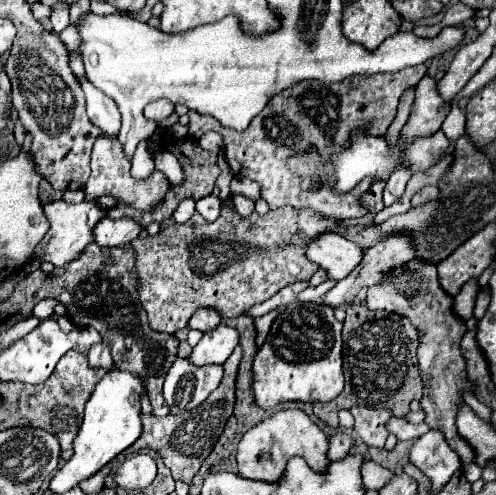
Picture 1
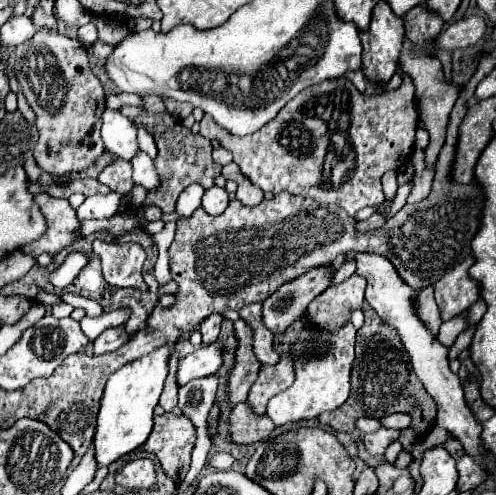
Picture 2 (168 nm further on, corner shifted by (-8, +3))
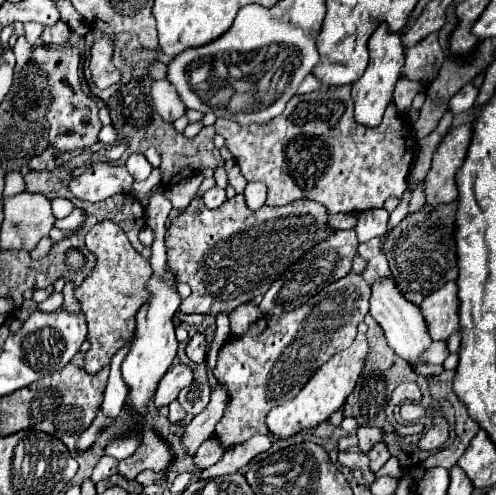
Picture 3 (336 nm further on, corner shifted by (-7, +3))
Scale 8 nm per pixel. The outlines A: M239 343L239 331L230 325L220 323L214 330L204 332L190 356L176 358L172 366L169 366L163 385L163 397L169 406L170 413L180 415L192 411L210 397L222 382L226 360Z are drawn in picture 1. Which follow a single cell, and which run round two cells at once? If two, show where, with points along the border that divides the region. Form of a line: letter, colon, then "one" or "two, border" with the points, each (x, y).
A: two, border (189, 356), (197, 364), (221, 363), (223, 365)

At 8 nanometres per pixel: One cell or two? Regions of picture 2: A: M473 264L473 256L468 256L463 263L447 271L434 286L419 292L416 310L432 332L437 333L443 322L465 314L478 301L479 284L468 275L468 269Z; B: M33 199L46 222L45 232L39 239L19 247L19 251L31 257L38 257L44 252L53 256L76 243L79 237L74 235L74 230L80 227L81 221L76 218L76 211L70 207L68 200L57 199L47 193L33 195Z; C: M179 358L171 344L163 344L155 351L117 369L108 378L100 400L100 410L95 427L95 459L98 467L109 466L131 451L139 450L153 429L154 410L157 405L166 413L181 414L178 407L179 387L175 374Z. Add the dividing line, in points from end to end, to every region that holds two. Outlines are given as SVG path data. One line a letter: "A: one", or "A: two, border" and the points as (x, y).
A: two, border (434, 286), (434, 300), (439, 316), (443, 321)
B: one
C: two, border (173, 352), (168, 360), (168, 372), (158, 397), (159, 404)

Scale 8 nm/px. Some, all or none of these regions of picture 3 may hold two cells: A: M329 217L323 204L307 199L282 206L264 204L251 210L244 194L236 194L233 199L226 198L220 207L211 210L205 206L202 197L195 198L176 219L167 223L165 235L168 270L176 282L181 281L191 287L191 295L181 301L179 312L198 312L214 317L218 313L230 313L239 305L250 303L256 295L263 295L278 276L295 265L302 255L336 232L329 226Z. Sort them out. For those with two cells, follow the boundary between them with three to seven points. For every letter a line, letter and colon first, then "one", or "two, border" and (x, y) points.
A: one

